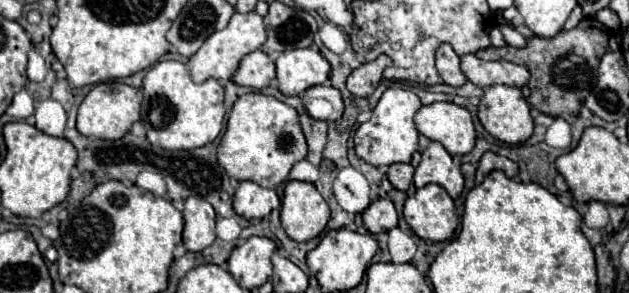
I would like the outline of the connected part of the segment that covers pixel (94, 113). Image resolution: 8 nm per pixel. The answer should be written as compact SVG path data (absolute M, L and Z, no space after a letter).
M103 82L97 84L81 102L79 114L77 114L77 130L83 136L93 136L101 140L119 140L129 132L133 122L139 120L139 108L141 108L143 94L139 88L121 84L121 82Z

